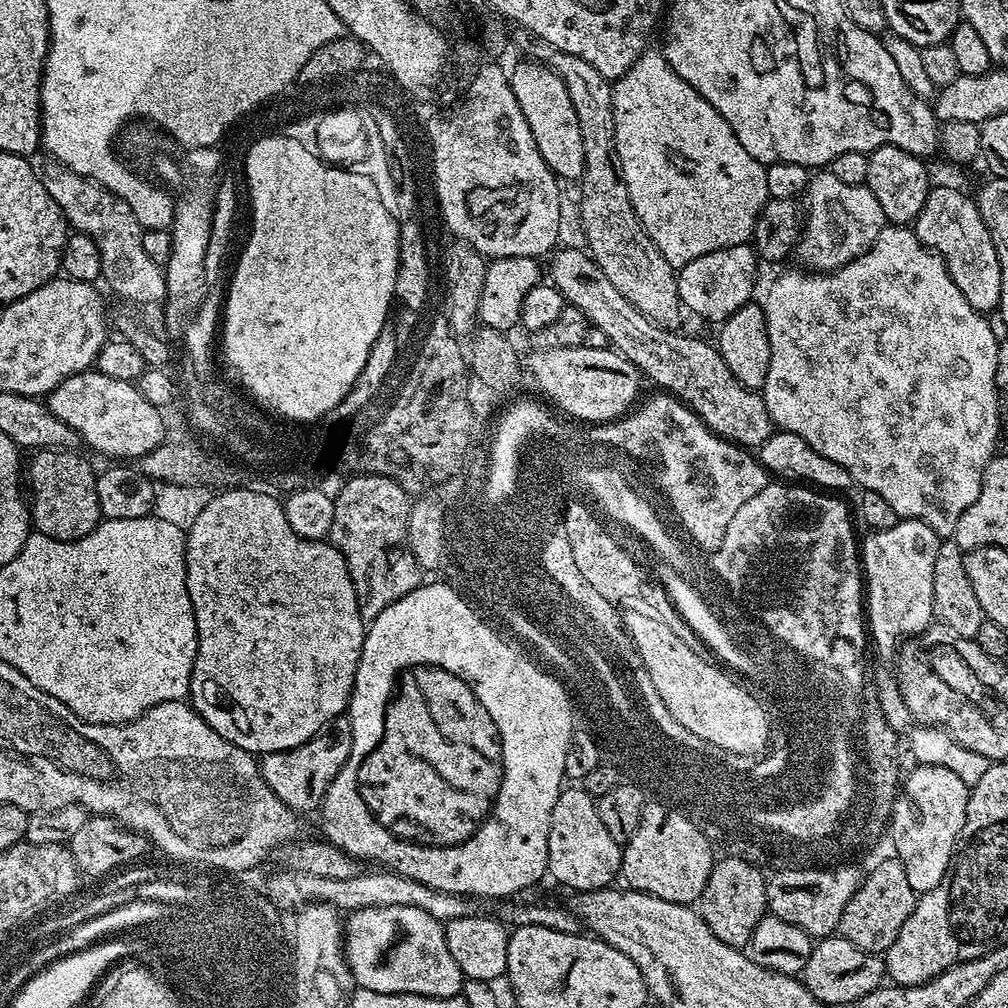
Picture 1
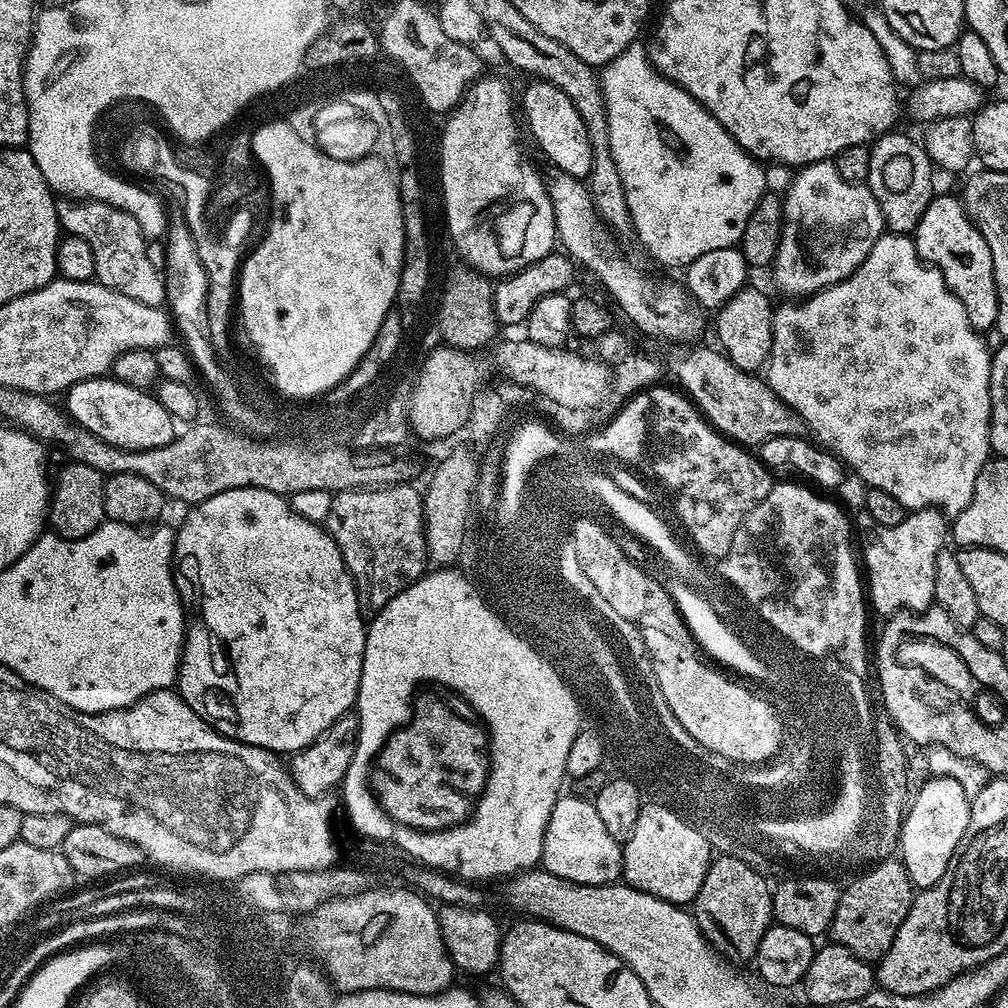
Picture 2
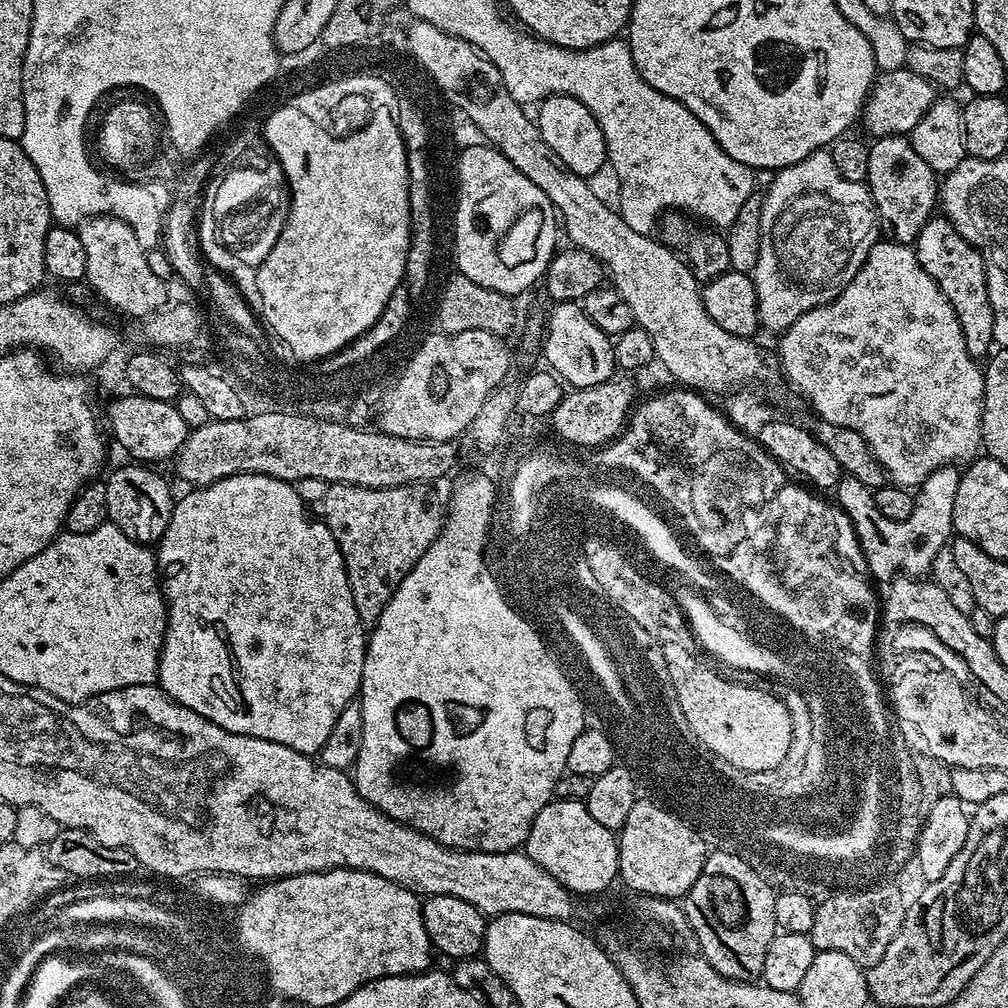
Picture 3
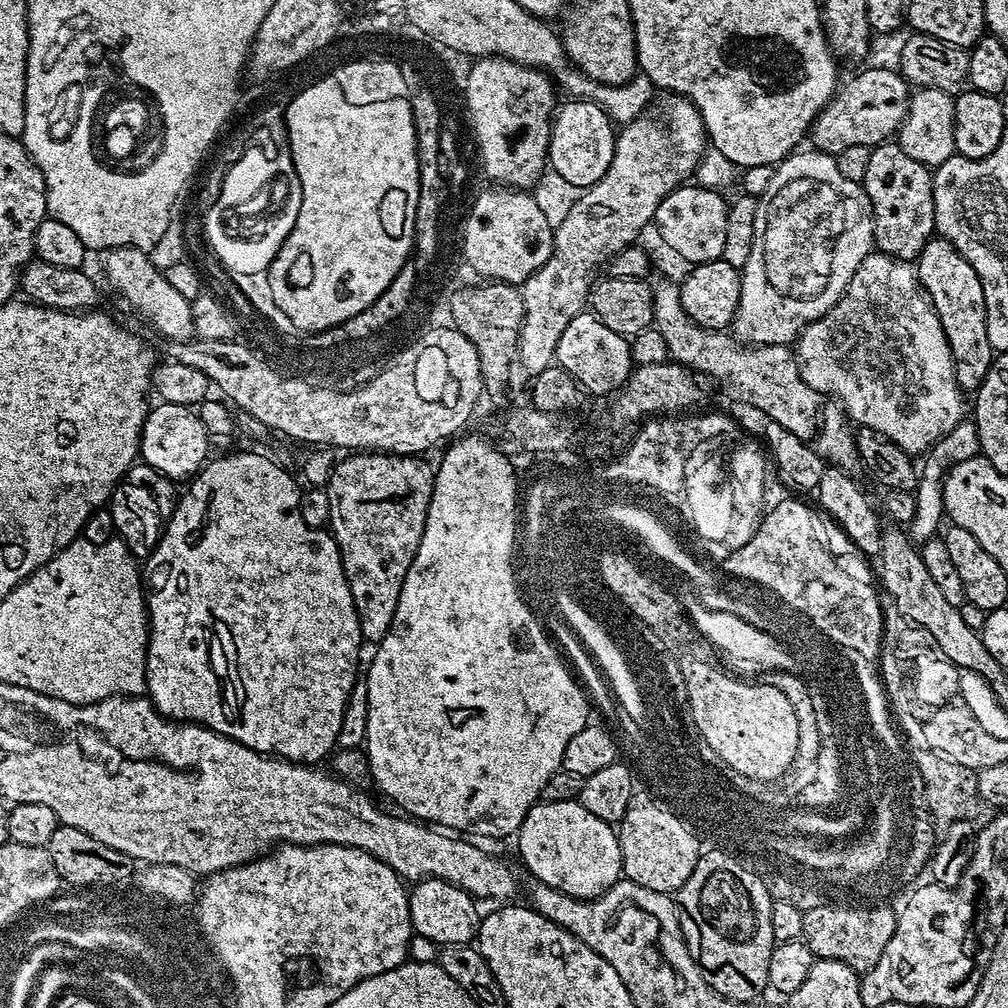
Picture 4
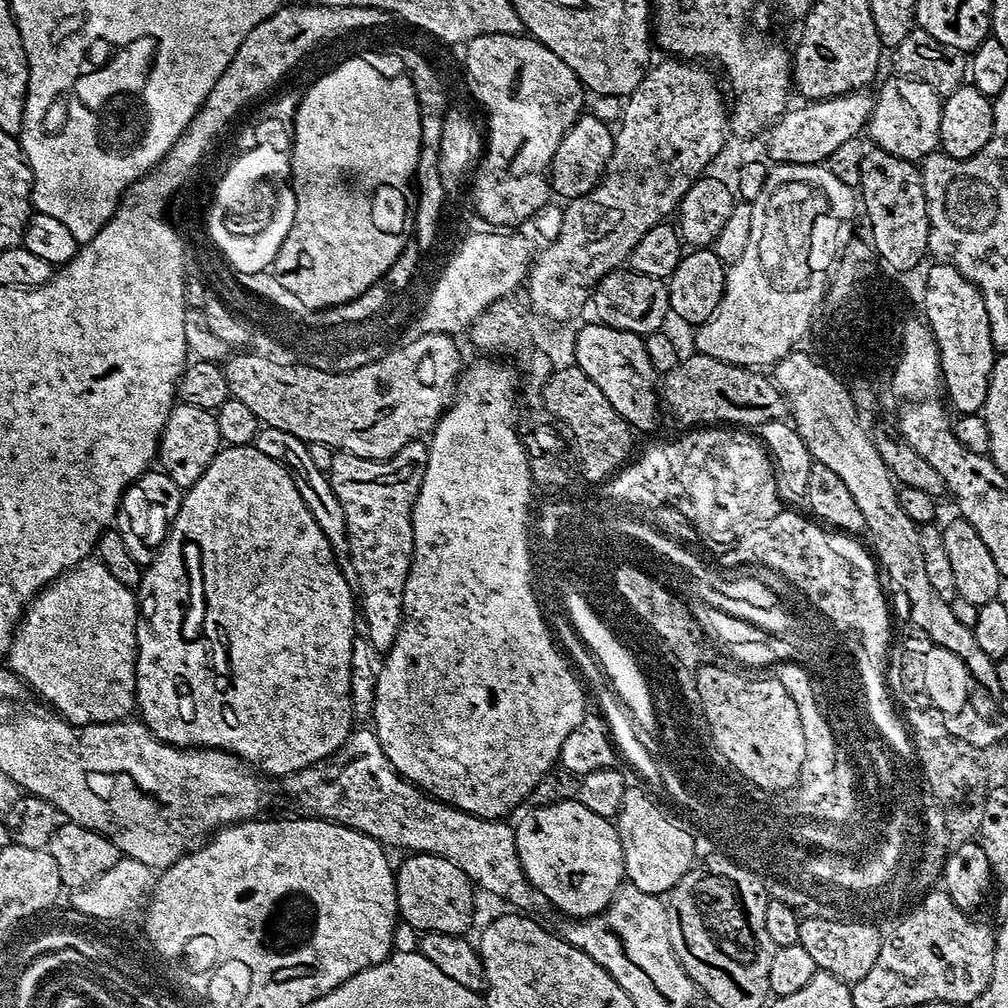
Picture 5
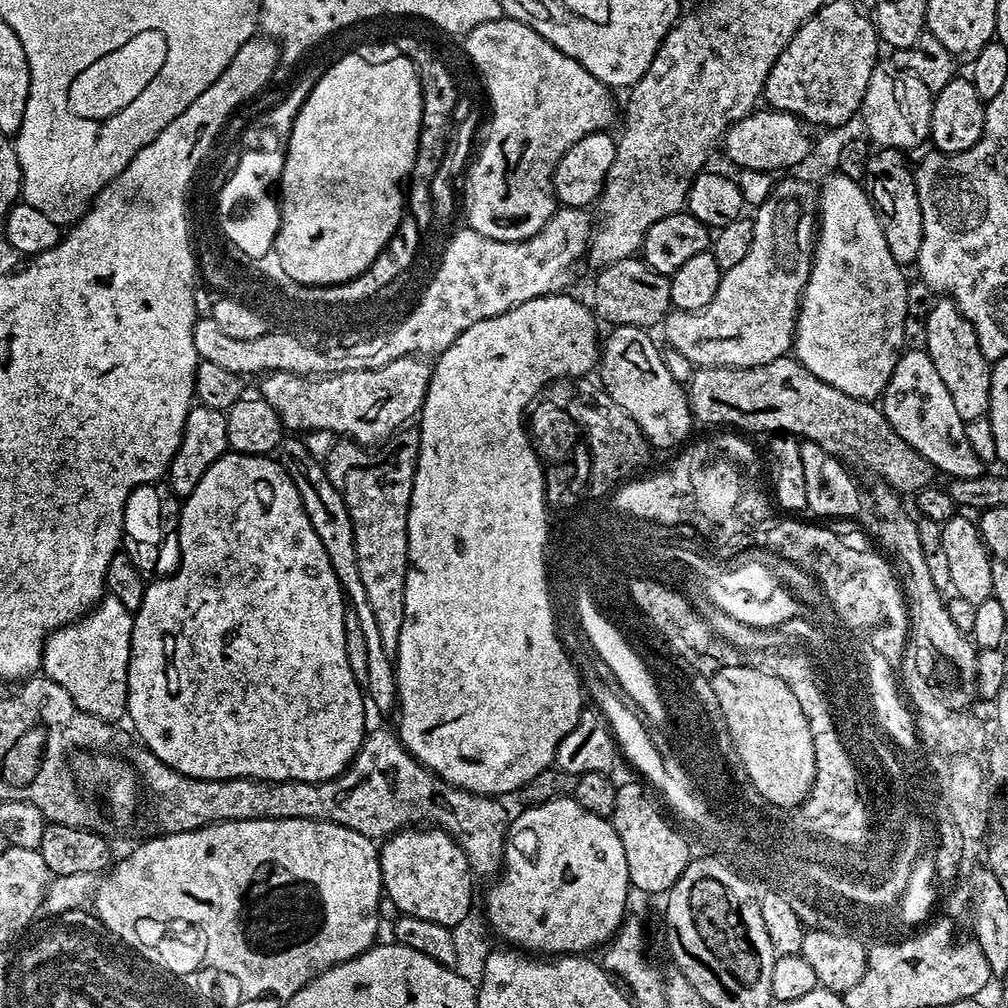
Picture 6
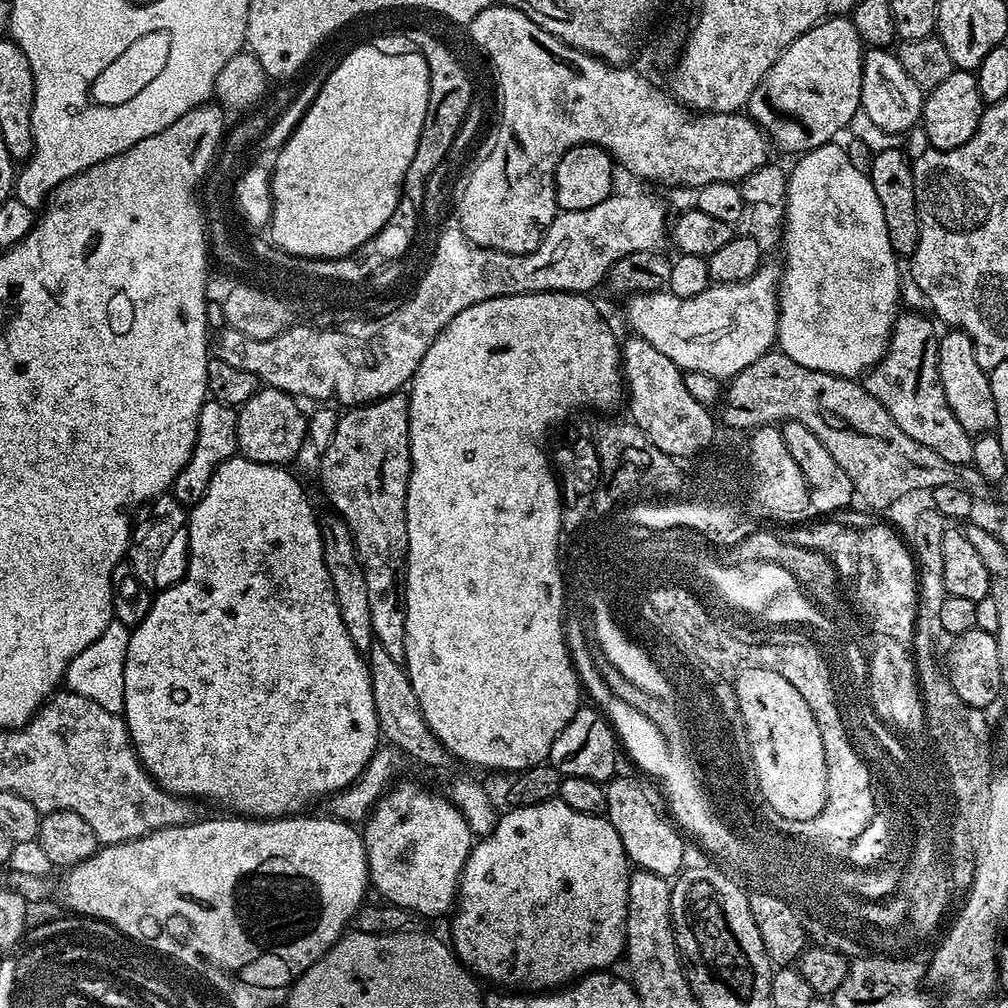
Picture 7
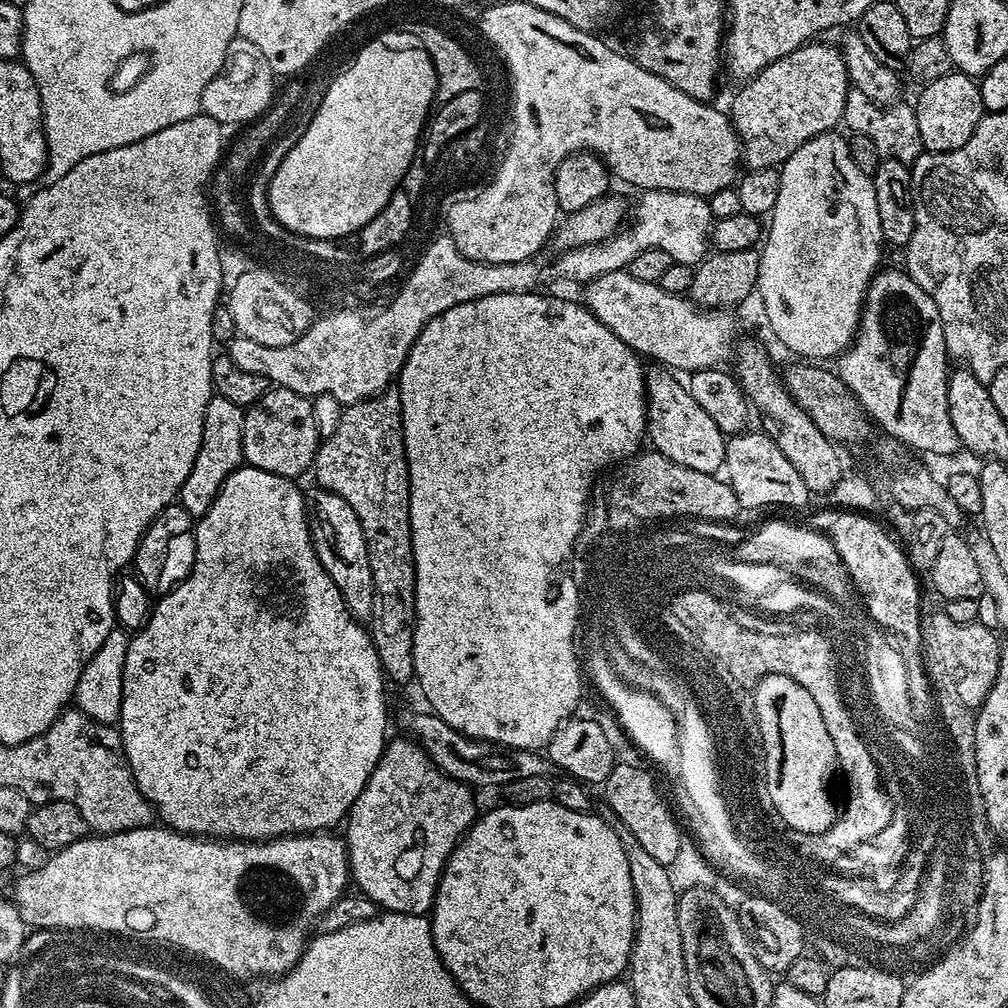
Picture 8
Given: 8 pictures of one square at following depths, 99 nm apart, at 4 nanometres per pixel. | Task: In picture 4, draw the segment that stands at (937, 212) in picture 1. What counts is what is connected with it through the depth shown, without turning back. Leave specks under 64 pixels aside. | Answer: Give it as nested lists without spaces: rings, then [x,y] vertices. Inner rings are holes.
[[[943,238],[928,240],[922,254],[916,257],[914,267],[920,287],[934,306],[938,322],[942,322],[942,330],[950,342],[958,386],[965,393],[975,393],[982,386],[994,359],[990,338],[986,334],[986,302],[982,282],[978,274],[974,274],[974,266],[970,266],[954,245]]]

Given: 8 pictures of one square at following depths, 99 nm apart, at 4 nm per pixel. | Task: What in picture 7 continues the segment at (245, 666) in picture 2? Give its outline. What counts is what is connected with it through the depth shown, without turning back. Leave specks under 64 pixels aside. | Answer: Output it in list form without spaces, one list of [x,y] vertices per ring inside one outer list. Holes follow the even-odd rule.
[[[235,455],[230,457],[210,478],[210,486],[206,494],[197,504],[191,505],[188,512],[188,570],[186,578],[179,584],[171,584],[170,587],[157,591],[152,596],[152,605],[142,623],[137,624],[131,629],[128,638],[128,649],[126,650],[126,666],[124,667],[124,711],[122,713],[125,724],[128,725],[128,733],[132,739],[132,745],[136,748],[136,757],[140,760],[140,765],[152,775],[160,787],[165,788],[170,794],[183,796],[193,802],[199,800],[209,800],[212,804],[221,804],[224,808],[229,808],[229,813],[239,814],[244,818],[279,818],[282,816],[294,816],[303,813],[311,806],[315,800],[323,801],[332,796],[335,792],[341,792],[343,788],[349,786],[360,777],[362,770],[370,762],[370,758],[376,752],[378,741],[381,739],[378,722],[378,714],[374,708],[374,693],[371,689],[371,674],[368,672],[367,659],[350,642],[350,634],[346,634],[346,626],[342,626],[342,614],[338,610],[338,602],[334,594],[334,586],[330,574],[326,570],[324,561],[324,537],[322,535],[321,521],[316,521],[316,516],[312,513],[312,504],[308,501],[308,496],[304,493],[304,488],[288,473],[289,469],[275,464],[259,464],[253,460],[248,460],[245,456]]]

